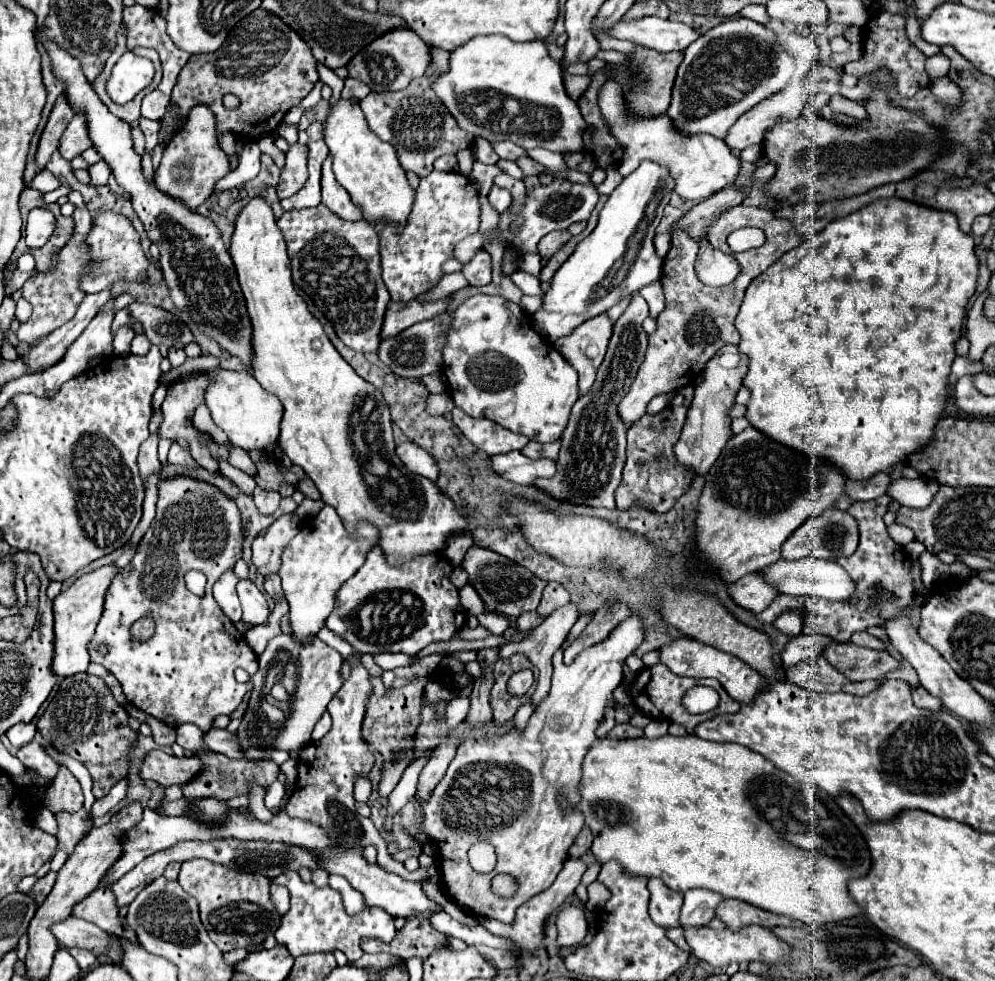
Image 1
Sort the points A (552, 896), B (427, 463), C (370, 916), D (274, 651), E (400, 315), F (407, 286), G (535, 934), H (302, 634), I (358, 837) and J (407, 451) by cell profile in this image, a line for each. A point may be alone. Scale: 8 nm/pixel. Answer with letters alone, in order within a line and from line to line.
A G
B J
C
D
E
F
H
I

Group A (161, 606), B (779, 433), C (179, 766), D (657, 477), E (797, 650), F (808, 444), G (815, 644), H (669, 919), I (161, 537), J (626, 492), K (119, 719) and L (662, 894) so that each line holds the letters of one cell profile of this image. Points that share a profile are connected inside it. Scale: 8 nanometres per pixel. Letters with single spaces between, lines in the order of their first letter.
A I
B F
C
D J
E G
H L
K

